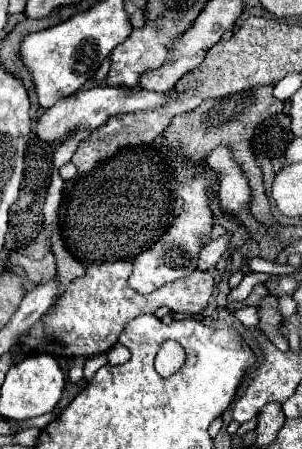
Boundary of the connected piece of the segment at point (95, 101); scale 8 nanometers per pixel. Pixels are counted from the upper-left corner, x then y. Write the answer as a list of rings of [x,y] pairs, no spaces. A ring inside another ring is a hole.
[[[93,86],[93,88],[83,88],[73,96],[67,96],[63,100],[59,100],[59,104],[55,104],[53,108],[49,108],[35,126],[35,132],[39,134],[39,138],[43,138],[45,142],[53,144],[55,140],[63,140],[71,130],[75,128],[99,128],[101,124],[105,124],[111,116],[117,114],[127,114],[127,112],[143,112],[149,108],[161,108],[161,104],[165,104],[165,94],[167,92],[149,92],[149,90],[127,90],[127,88],[109,88],[109,86]]]

